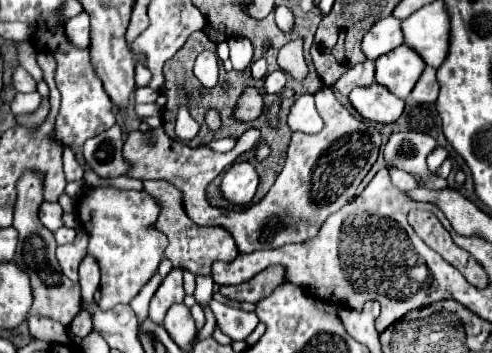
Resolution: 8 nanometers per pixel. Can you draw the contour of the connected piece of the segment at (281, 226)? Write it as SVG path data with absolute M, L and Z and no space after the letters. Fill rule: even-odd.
M329 88L319 90L315 94L315 102L319 114L325 120L325 128L319 134L291 134L285 168L277 176L271 190L257 204L243 208L239 206L217 208L209 204L205 192L209 182L227 166L231 166L237 160L237 156L241 156L241 152L257 148L259 130L255 128L247 130L231 152L215 152L207 146L189 148L179 140L169 138L163 126L151 128L147 132L133 130L129 132L127 142L123 146L123 156L133 166L129 176L139 180L165 178L167 182L175 184L183 192L183 206L187 210L187 216L201 226L225 226L233 234L235 244L241 252L255 252L265 248L279 248L283 244L305 242L317 236L319 228L331 214L335 214L339 208L343 208L347 202L355 198L357 186L375 164L381 146L381 134L373 126L357 120L333 96L333 90ZM315 162L317 162L317 184L315 184Z

